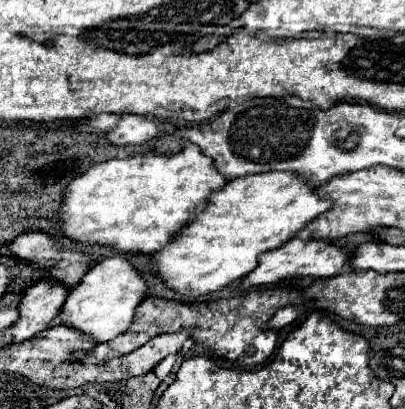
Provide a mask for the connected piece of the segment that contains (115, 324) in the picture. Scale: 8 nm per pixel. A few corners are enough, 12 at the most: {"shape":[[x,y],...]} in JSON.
{"shape":[[127,254],[97,262],[59,314],[95,342],[127,332],[145,278]]}

